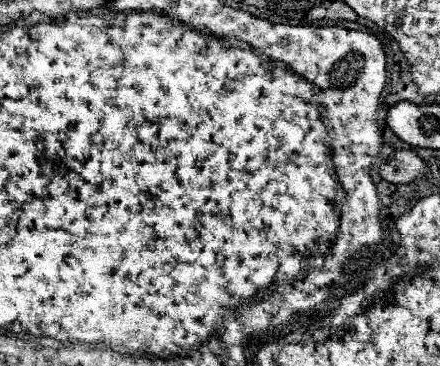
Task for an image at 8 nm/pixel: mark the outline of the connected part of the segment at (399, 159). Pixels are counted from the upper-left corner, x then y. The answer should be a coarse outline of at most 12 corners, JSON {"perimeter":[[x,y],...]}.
{"perimeter":[[414,149],[394,151],[380,169],[388,183],[410,183],[424,161]]}

